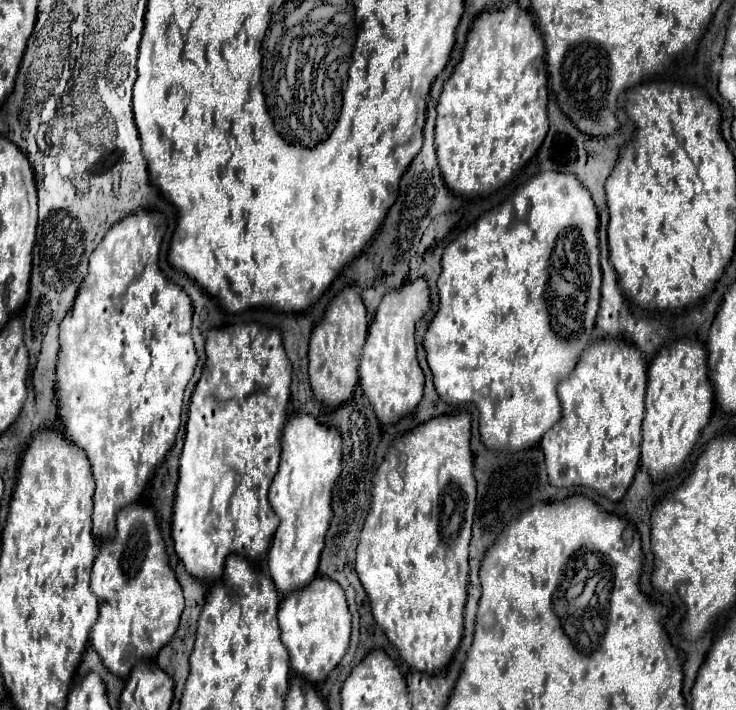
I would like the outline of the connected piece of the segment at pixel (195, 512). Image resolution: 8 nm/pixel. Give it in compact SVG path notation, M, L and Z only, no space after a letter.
M248 323L232 326L224 326L210 329L208 337L206 337L206 367L204 373L192 393L192 401L190 401L190 413L188 413L188 423L186 423L186 439L184 439L184 449L180 455L180 479L176 485L176 499L174 499L174 515L172 515L172 539L174 539L174 549L178 559L182 561L182 565L186 567L186 571L202 581L220 581L224 575L224 563L226 557L230 553L238 553L244 555L250 561L258 561L260 557L266 555L272 535L276 533L276 527L280 523L280 519L276 517L270 501L268 501L268 489L270 483L278 471L278 463L280 463L280 437L282 437L282 429L284 423L288 419L286 415L286 407L288 407L288 399L290 399L290 379L292 379L292 365L290 359L284 351L282 345L282 335L278 329L268 329L264 325L258 323Z

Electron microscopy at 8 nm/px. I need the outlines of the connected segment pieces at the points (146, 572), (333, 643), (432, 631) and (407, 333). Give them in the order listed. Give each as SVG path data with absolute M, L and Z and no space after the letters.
M134 503L128 509L120 511L116 527L118 527L118 537L112 543L104 541L100 545L100 555L96 557L94 567L92 567L90 585L92 585L92 593L98 597L98 619L92 625L90 643L100 655L104 667L112 675L126 679L132 667L136 665L136 661L154 659L158 651L166 643L170 643L170 639L174 637L178 629L180 615L184 611L184 597L182 597L180 583L176 581L172 569L168 567L166 549L164 549L164 541L158 531L154 509L144 503Z
M316 577L308 587L286 595L278 611L282 643L290 653L290 667L308 683L322 683L342 661L350 643L350 611L344 591L332 579Z
M462 411L455 415L444 415L430 419L428 423L416 427L412 433L396 439L394 447L386 453L384 463L378 467L374 475L374 489L372 489L372 507L364 521L364 529L360 533L360 543L356 549L356 573L370 597L370 607L374 613L376 623L382 627L390 643L398 649L400 657L420 673L438 673L448 667L454 651L462 641L464 631L464 603L466 603L466 585L468 585L468 541L472 529L472 515L476 505L476 481L472 475L472 453L470 453L470 413Z
M424 279L414 283L404 283L400 291L392 291L380 303L376 319L368 329L368 339L364 343L362 361L360 361L360 387L382 427L394 425L404 415L412 413L422 399L424 391L424 373L416 359L416 339L414 325L416 319L422 319L430 309L430 293Z

